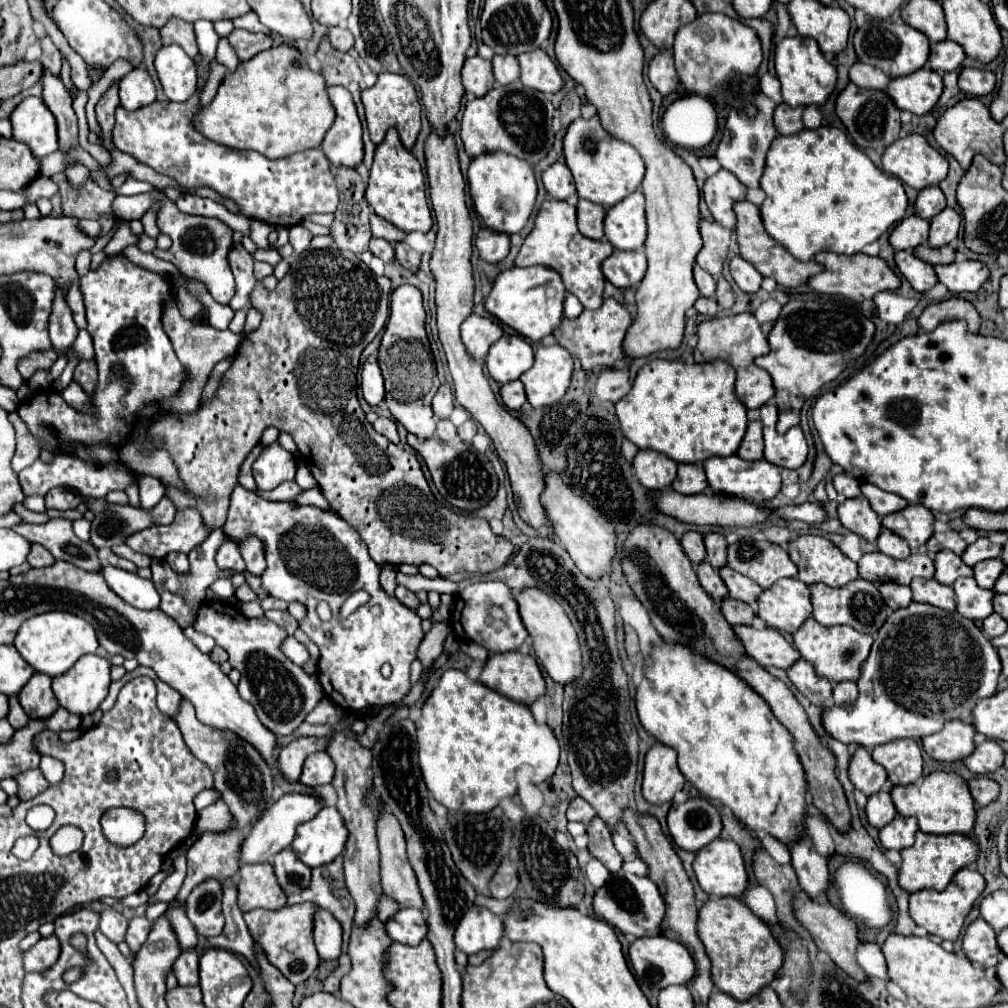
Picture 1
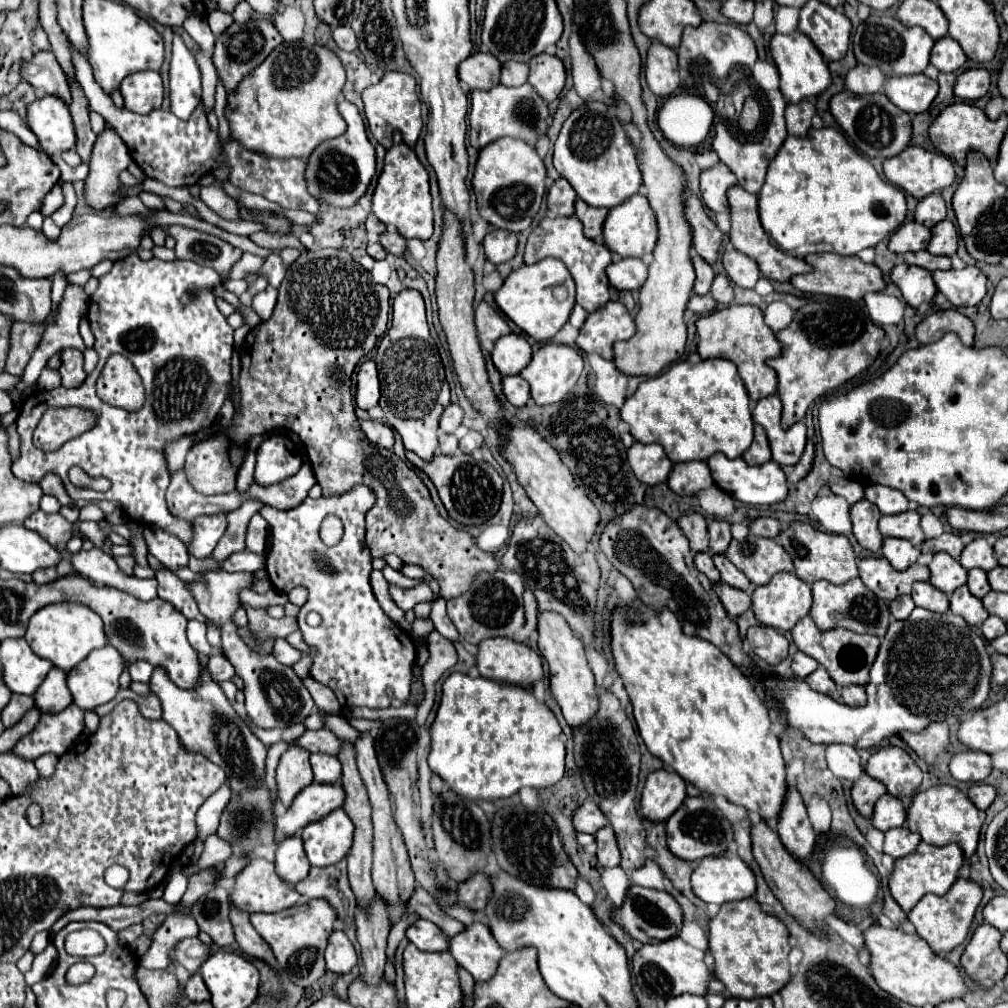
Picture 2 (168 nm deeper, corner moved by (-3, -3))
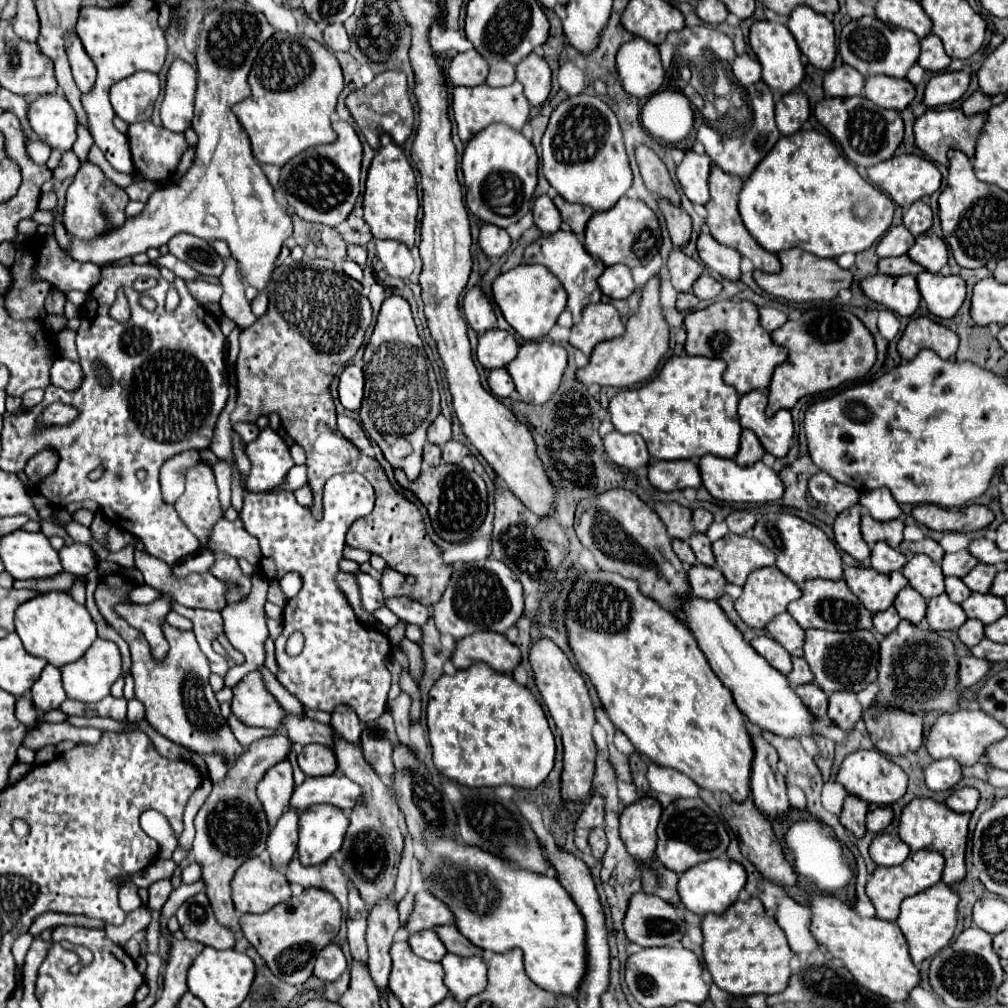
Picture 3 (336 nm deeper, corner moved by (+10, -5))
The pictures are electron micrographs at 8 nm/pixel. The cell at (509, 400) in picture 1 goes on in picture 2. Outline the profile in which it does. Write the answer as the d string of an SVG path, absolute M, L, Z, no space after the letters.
M511 375L511 377L503 377L503 393L509 399L509 403L521 407L527 403L529 395L529 383L521 377L521 375Z

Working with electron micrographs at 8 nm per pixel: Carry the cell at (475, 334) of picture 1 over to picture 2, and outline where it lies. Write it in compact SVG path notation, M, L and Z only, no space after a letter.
M481 301L477 307L475 307L475 327L477 327L477 335L479 335L479 341L485 345L485 343L495 343L499 337L511 333L505 317L491 305L487 305L485 301Z

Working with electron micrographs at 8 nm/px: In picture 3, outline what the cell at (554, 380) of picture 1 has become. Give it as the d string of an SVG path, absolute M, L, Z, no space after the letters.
M530 341L520 347L516 359L510 361L506 369L516 385L516 391L520 393L522 401L540 405L540 403L546 403L552 397L552 393L556 393L556 389L560 387L562 375L566 371L566 349L552 341Z

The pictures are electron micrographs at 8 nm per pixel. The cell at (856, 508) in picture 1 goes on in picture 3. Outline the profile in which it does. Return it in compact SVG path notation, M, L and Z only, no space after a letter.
M852 505L842 513L838 513L834 521L834 537L836 537L836 543L848 555L852 555L858 561L866 561L870 557L870 549L864 543L860 533L860 517L862 517L860 505Z

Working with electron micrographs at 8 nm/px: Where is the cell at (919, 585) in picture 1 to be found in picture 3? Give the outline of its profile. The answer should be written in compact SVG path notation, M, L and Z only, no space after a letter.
M904 587L898 593L894 607L896 607L896 611L900 613L902 619L908 619L908 621L920 625L926 617L926 603L928 601L918 591L914 591L912 587Z

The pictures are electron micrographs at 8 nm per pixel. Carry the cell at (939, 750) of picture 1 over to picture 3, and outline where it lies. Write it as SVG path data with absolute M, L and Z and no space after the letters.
M868 707L864 711L866 729L878 751L886 755L916 753L924 741L924 723L920 715L906 711Z

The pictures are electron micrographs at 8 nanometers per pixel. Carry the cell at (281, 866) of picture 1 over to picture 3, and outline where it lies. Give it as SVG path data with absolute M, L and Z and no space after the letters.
M284 811L282 819L270 831L266 841L266 851L270 853L272 867L284 869L290 859L296 855L296 839L298 839L298 815L296 811Z

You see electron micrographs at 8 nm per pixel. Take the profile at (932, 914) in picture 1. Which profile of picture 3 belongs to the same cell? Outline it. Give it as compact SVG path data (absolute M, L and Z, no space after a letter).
M942 881L918 895L906 897L902 901L900 915L898 915L896 923L900 925L900 929L908 941L908 949L910 949L912 961L916 965L950 945L950 941L954 937L956 921L958 921L958 901L960 901L958 893L952 891L948 885L944 885Z

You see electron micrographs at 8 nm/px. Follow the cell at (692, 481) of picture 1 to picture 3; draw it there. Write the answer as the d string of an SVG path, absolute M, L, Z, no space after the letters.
M656 461L656 463L650 463L648 479L656 489L666 491L666 493L680 491L686 487L692 487L692 489L702 487L700 471L698 471L698 465L694 461L684 461L684 463Z

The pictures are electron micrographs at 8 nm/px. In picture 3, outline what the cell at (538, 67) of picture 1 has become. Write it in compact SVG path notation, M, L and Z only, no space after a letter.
M530 53L520 65L516 65L516 79L524 85L524 95L530 105L542 105L550 93L550 67L548 63Z

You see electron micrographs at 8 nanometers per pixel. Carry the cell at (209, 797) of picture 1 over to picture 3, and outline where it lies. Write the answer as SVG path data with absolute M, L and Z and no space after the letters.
M210 755L210 757L204 757L204 761L206 761L208 771L210 771L210 781L212 783L220 783L228 773L228 767L224 765L224 759Z

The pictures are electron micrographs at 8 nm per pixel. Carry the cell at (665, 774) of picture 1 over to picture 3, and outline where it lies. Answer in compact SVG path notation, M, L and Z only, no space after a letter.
M640 797L620 815L620 837L628 853L642 865L648 865L656 849L656 827L662 815L662 805L654 797Z

